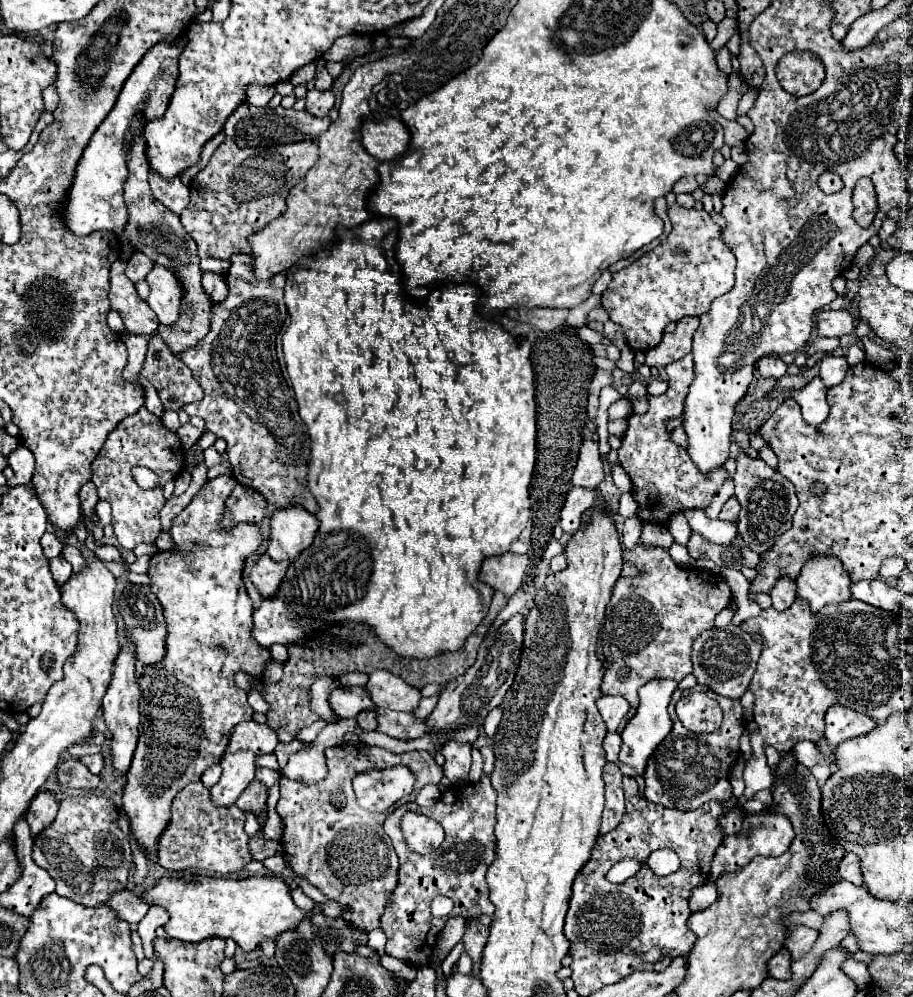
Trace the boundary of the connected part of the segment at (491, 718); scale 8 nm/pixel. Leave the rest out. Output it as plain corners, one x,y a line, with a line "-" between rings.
500,707
494,708
489,712
483,723
484,732
488,737
494,740
498,726
503,718
503,711

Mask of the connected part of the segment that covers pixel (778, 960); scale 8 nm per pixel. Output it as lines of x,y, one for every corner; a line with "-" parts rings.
778,952
768,960
768,968
770,968
770,976
778,978
778,980
788,980
792,978
792,956
788,952

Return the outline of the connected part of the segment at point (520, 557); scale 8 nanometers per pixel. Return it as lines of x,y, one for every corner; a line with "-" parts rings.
506,552
500,556
486,558
482,562
480,580
484,584
492,586
494,590
498,590
506,596
512,596
522,586
526,570
528,570
528,556
526,554

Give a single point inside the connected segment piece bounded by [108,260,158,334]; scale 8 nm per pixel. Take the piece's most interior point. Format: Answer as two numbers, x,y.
139,318

